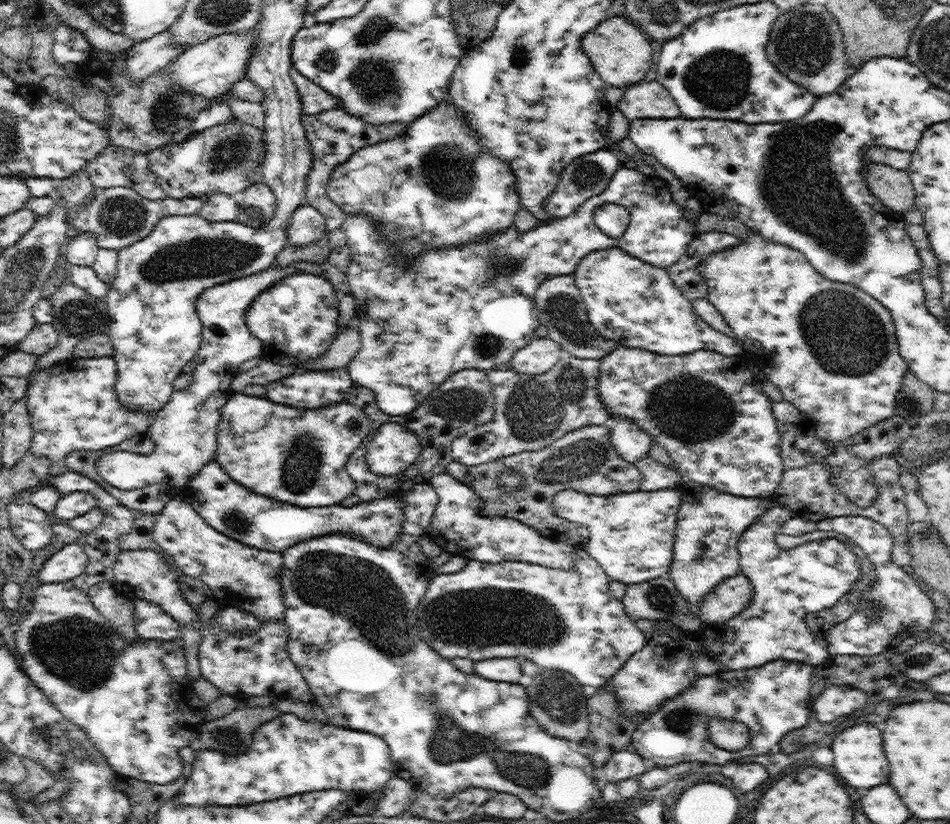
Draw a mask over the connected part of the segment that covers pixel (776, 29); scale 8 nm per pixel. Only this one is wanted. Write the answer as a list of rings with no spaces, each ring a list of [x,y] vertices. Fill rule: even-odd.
[[[822,1],[799,4],[777,16],[766,52],[770,62],[792,82],[817,97],[836,92],[853,70],[844,52],[843,34]]]

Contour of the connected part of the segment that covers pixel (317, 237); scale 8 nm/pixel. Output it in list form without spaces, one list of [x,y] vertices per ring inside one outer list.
[[[307,203],[301,204],[287,226],[287,240],[292,246],[311,246],[326,237],[325,218]]]

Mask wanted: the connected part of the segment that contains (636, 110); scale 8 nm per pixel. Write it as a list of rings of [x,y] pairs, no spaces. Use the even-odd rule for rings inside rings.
[[[657,79],[644,80],[624,87],[624,97],[616,108],[630,121],[640,118],[678,118],[679,106],[672,99],[668,89],[664,88]]]

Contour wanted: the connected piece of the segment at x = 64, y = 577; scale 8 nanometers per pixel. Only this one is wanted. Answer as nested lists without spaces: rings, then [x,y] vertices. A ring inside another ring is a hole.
[[[76,542],[67,544],[55,552],[43,564],[39,578],[42,583],[62,583],[73,581],[80,576],[86,565],[88,557],[85,550]]]

